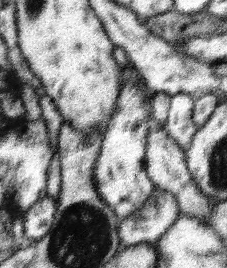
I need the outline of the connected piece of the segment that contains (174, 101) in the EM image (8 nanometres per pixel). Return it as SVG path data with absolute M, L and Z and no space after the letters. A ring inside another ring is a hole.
M187 93L175 94L170 98L170 106L164 130L167 135L179 144L182 151L191 146L198 127L193 123L195 99Z

